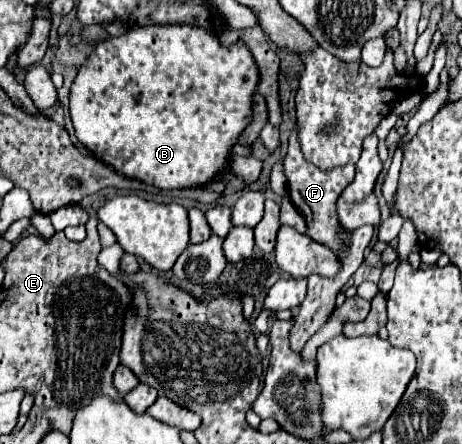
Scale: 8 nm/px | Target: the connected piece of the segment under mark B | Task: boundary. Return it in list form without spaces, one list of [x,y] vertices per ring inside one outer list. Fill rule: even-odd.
[[[153,25],[153,27],[137,27],[129,29],[119,37],[111,37],[105,41],[99,41],[93,53],[87,57],[87,61],[77,71],[77,77],[69,91],[69,115],[75,127],[75,135],[81,145],[85,145],[91,155],[117,173],[143,181],[147,185],[159,187],[159,189],[187,189],[197,185],[207,185],[215,181],[223,171],[229,169],[231,149],[239,141],[239,135],[247,129],[247,125],[253,119],[253,95],[259,85],[259,69],[251,55],[251,51],[243,45],[243,41],[237,41],[229,47],[223,47],[215,33],[209,33],[195,25]]]

